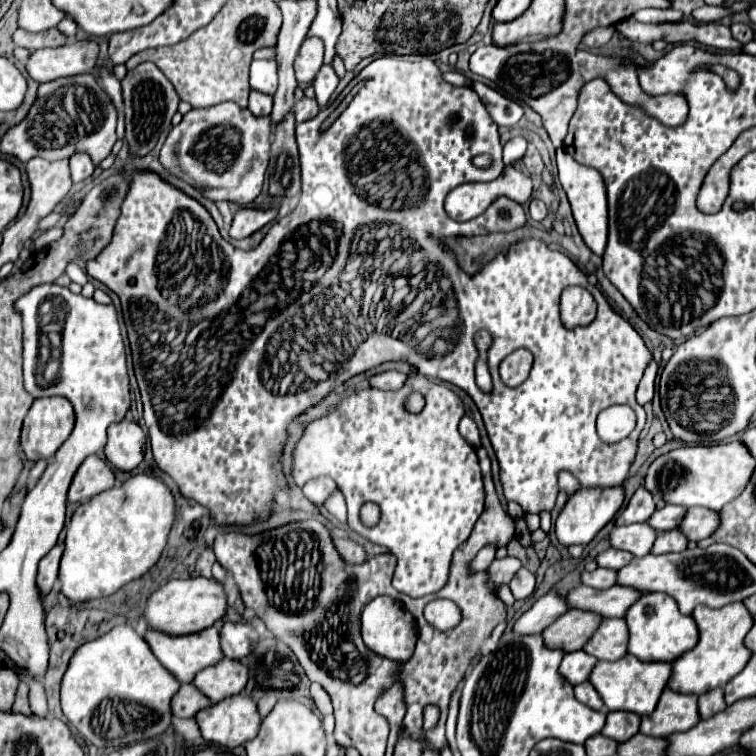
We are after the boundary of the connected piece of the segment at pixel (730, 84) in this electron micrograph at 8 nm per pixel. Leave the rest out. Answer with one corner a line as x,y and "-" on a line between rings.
709,65
707,69
711,69
713,73
721,75
721,77
723,77
723,81
725,81
725,85
727,85
727,89
731,89
731,91
739,89
741,77
739,77
739,75
737,75
733,69
727,69
727,67
723,67
723,65

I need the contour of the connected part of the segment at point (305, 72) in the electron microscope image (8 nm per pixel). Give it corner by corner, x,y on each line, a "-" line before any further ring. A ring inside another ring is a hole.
317,37
305,39
295,59
295,77
297,81
313,81
323,65
323,41

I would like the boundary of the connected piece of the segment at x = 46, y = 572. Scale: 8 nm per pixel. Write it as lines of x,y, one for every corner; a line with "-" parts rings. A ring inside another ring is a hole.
57,543
39,563
39,573
37,573
37,581
39,581
39,589
43,595
47,595
57,579
57,571
59,571
59,561
61,561
61,553
63,553
63,543

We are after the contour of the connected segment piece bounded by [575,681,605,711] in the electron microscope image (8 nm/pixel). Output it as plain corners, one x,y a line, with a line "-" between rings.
585,681
581,685
575,685
575,699
581,701
583,705
591,707
591,709
597,709
597,711
603,711
605,709
599,693
595,691
595,687
589,685
589,681

